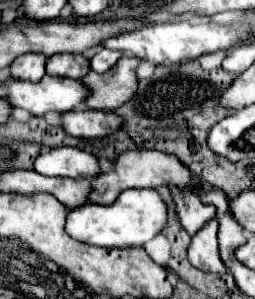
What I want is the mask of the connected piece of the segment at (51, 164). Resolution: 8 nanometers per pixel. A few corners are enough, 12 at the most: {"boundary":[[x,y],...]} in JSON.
{"boundary":[[78,147],[40,151],[34,171],[46,177],[100,173],[94,155]]}

